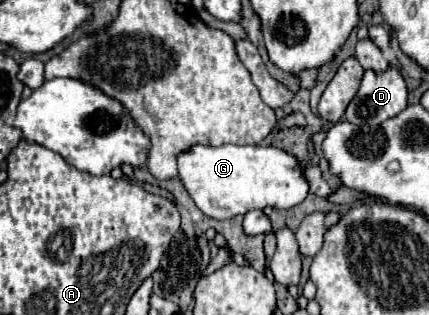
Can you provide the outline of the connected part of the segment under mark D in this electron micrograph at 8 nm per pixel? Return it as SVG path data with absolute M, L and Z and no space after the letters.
M389 68L383 74L375 74L371 70L367 70L363 80L361 80L359 92L349 102L343 118L355 126L379 126L381 122L397 116L405 108L407 108L407 86L405 86L401 72L395 68Z

